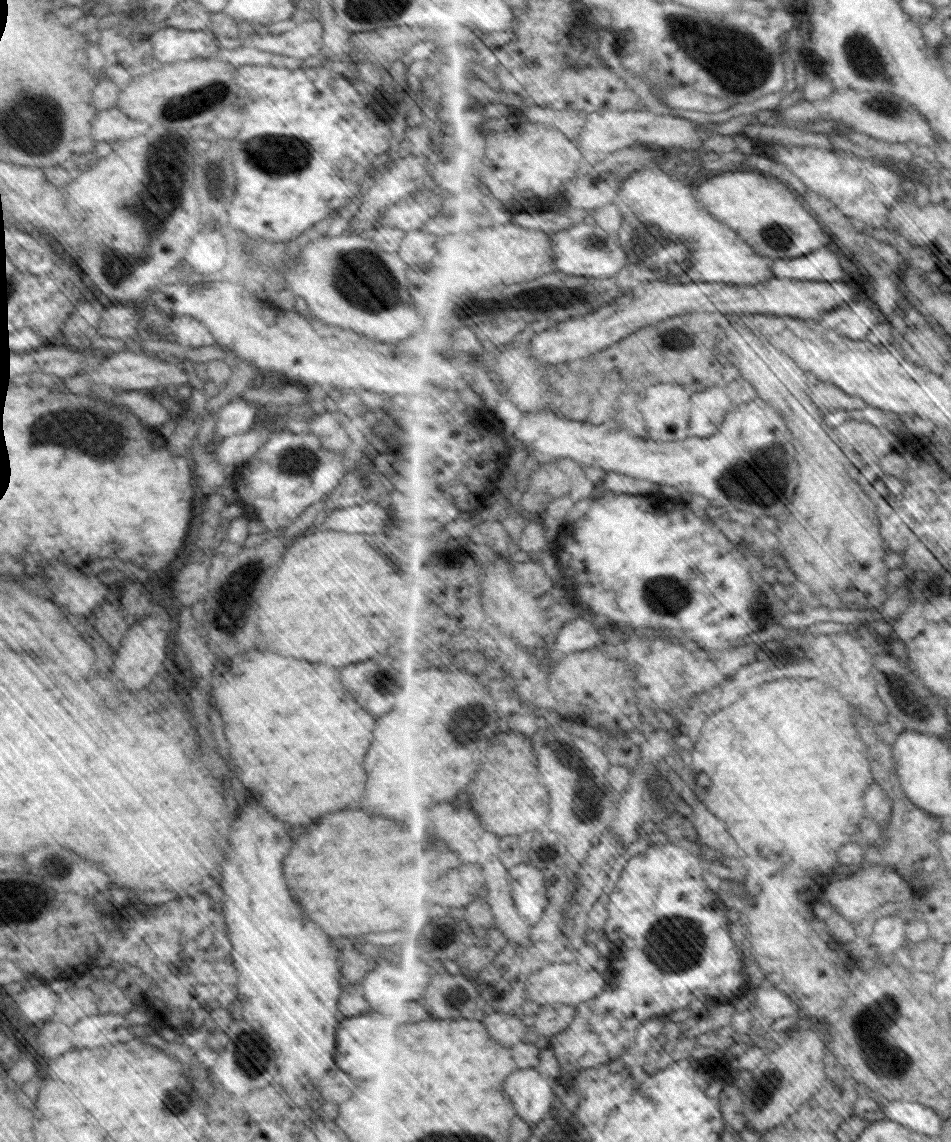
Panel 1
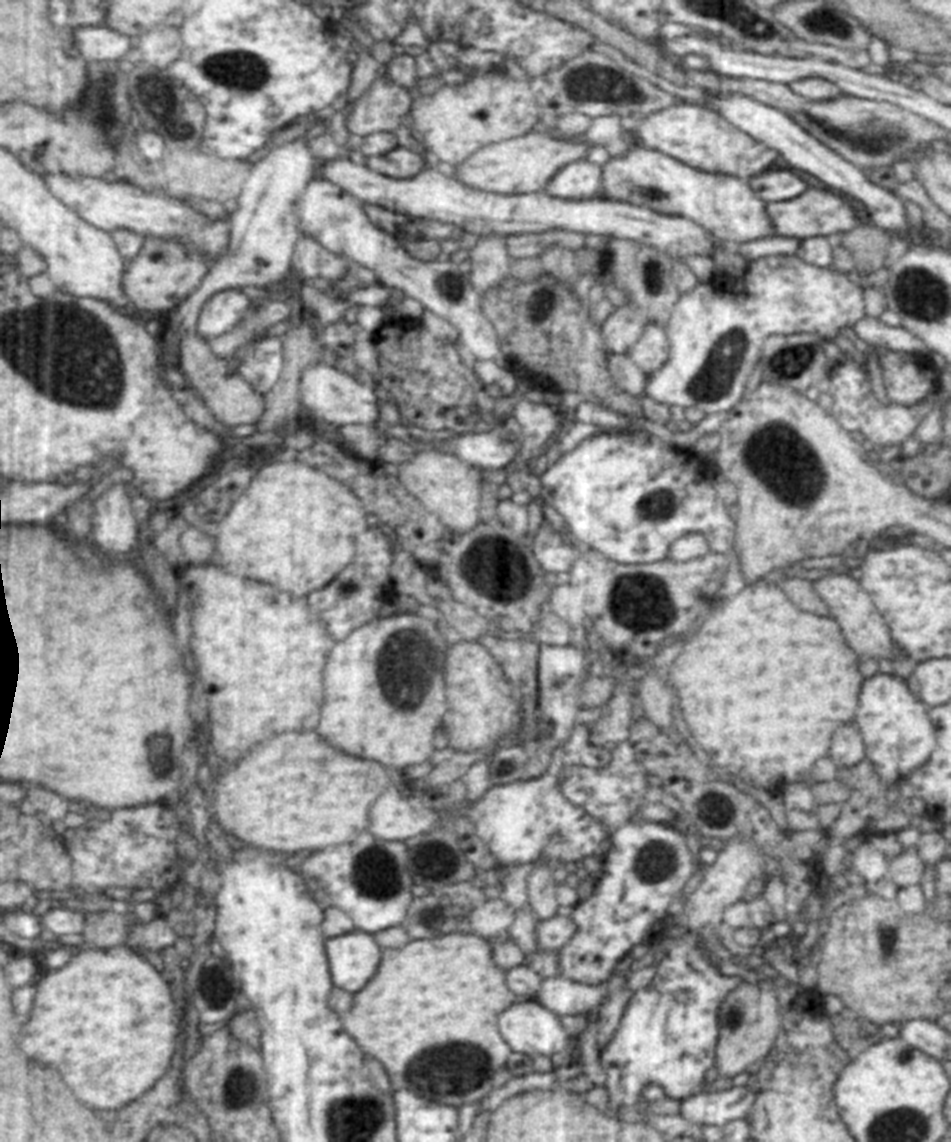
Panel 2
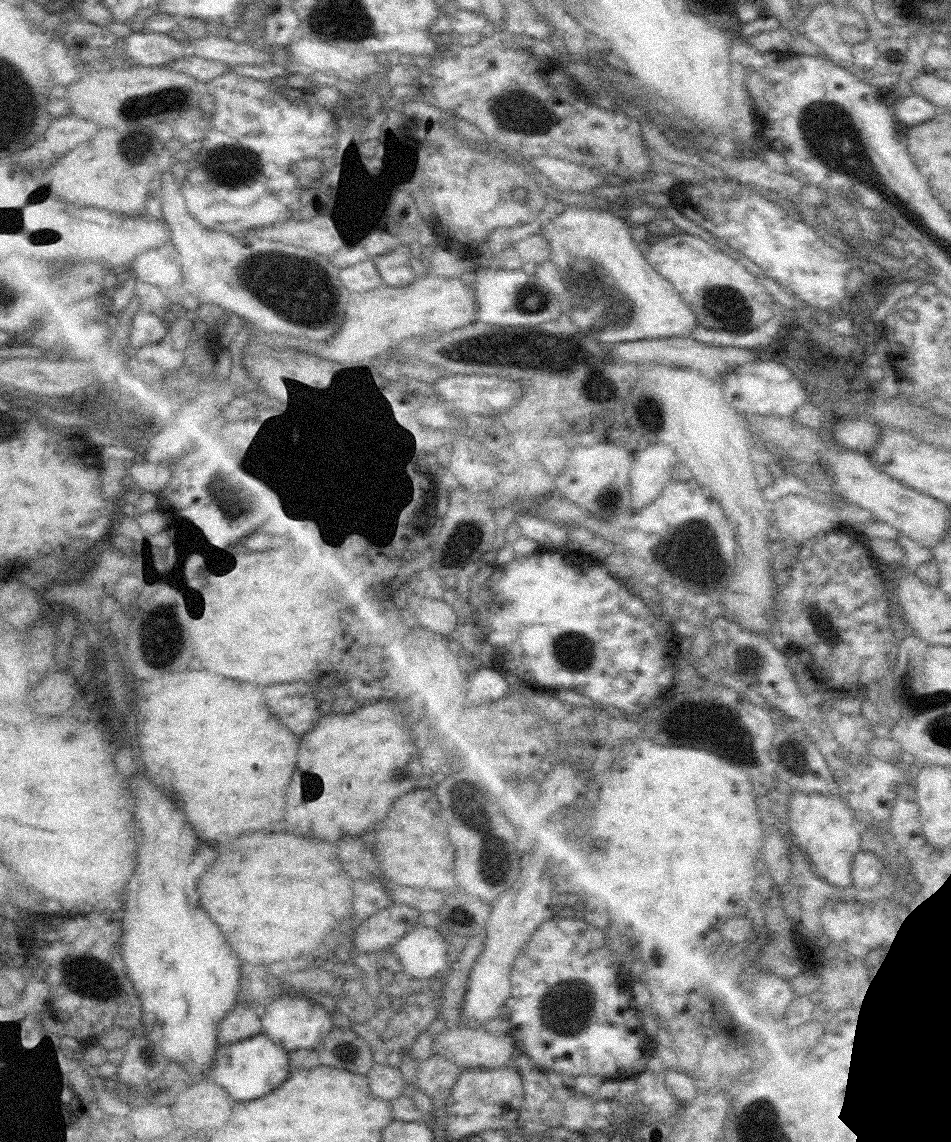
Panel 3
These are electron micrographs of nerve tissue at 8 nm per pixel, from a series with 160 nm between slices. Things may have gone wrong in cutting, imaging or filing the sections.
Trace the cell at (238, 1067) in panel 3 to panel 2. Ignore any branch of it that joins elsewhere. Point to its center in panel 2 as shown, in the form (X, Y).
(354, 959)

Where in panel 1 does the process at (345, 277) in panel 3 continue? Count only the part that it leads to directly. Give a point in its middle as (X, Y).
(418, 248)

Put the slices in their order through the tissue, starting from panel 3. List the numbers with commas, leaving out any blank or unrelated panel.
3, 1, 2

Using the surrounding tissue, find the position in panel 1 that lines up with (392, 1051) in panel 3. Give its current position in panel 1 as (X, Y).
(499, 999)

